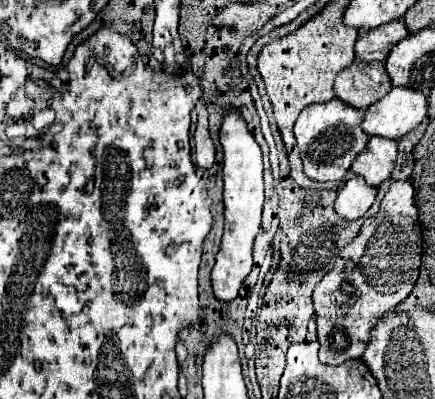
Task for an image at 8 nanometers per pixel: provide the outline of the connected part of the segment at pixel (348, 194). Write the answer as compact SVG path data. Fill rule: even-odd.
M357 175L345 181L343 187L339 189L335 209L343 219L349 219L349 221L359 219L369 211L369 207L375 201L375 195L377 195L377 189L367 185L365 179Z

